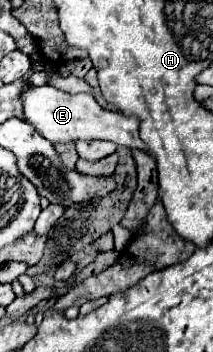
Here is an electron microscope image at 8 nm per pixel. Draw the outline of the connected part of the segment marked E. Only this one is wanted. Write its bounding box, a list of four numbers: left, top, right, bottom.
[19,85,147,151]

